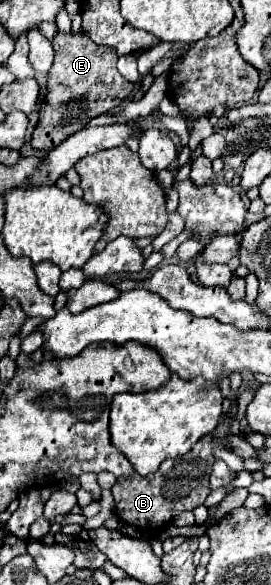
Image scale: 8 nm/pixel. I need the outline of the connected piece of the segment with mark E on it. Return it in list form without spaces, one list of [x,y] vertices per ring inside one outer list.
[[[58,31],[52,45],[54,45],[56,57],[48,71],[48,83],[46,83],[48,107],[40,109],[40,119],[38,119],[32,139],[30,139],[30,145],[36,151],[50,151],[52,147],[60,145],[70,135],[78,133],[78,131],[72,131],[72,125],[86,127],[88,119],[94,119],[94,117],[118,107],[118,103],[128,99],[134,89],[134,85],[128,83],[118,73],[118,69],[116,69],[118,55],[114,53],[114,49],[96,45],[84,31],[80,31],[80,33]]]

